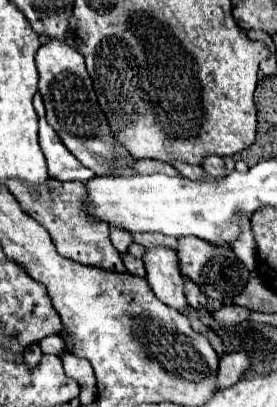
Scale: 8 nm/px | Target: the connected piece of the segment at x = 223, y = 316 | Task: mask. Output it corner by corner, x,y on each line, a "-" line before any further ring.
224,305
222,309
218,309
214,313
214,319
224,323
224,325
232,325
232,323
248,321
250,315
252,315
252,311
248,307
242,307
242,305

